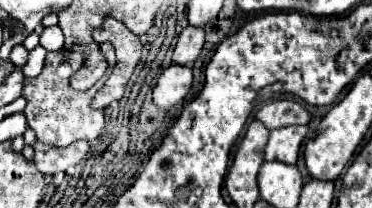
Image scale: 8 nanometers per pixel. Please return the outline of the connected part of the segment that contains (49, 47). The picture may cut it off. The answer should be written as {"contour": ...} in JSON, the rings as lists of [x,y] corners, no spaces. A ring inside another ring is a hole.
{"contour":[[[59,26],[44,27],[39,43],[47,52],[61,50],[63,48],[63,32],[61,32],[61,28]]]}

